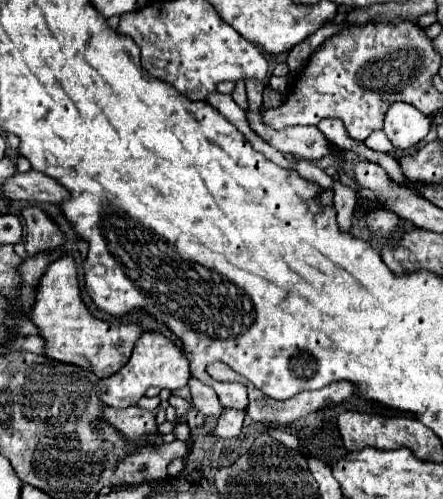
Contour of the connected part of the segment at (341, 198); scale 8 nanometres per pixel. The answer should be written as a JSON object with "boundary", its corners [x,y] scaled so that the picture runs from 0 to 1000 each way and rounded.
{"boundary":[[[765,361],[754,363],[752,387],[765,457],[774,465],[788,465],[799,417],[806,407],[804,389],[792,377],[774,371]]]}

